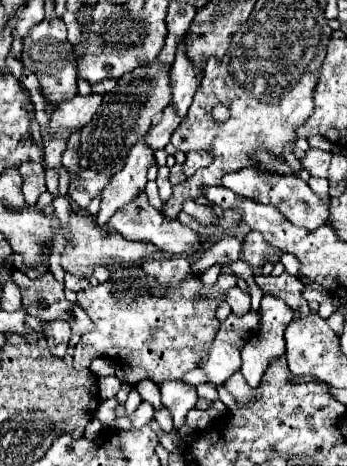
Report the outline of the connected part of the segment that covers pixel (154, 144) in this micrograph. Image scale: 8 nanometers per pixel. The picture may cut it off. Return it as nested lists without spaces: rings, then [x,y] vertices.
[[[166,106],[164,112],[162,112],[162,120],[156,126],[152,126],[148,130],[148,134],[146,134],[146,142],[150,144],[150,148],[152,150],[164,148],[170,142],[170,138],[172,138],[174,130],[178,128],[180,122],[182,120],[178,120],[178,116],[174,116],[174,108],[168,108]]]

